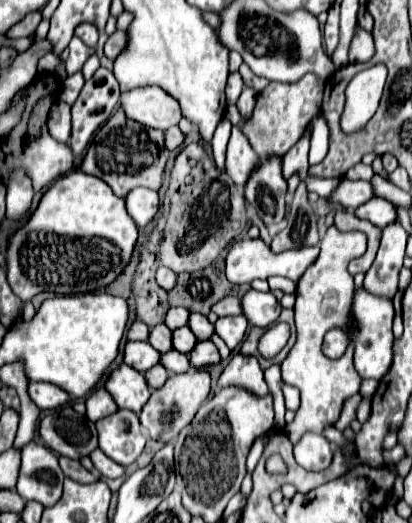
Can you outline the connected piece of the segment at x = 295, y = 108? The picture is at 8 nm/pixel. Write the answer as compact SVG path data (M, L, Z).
M305 74L295 84L271 82L263 92L259 92L251 122L243 124L241 130L249 138L253 150L261 158L265 158L267 154L281 154L283 156L301 138L305 126L317 116L321 98L323 98L323 82L315 74Z

